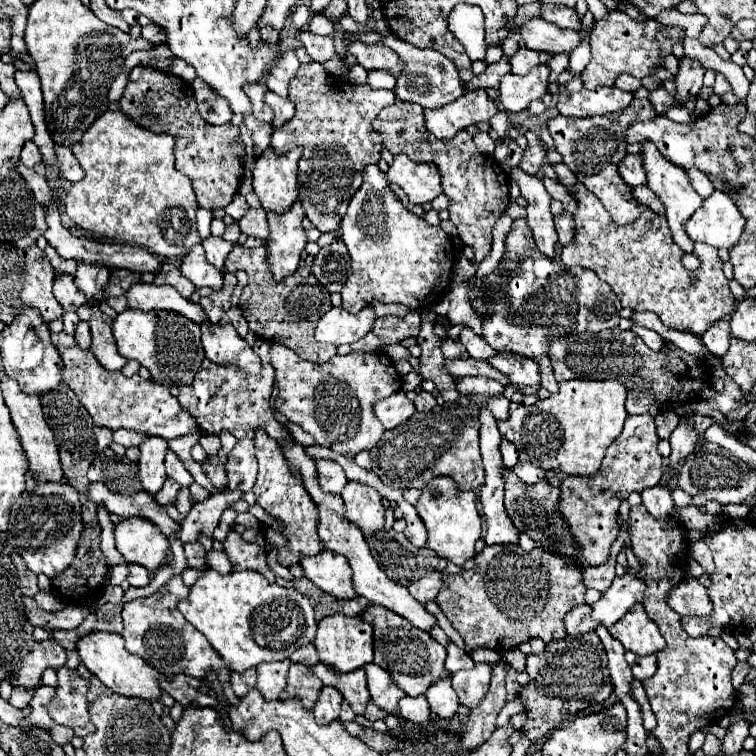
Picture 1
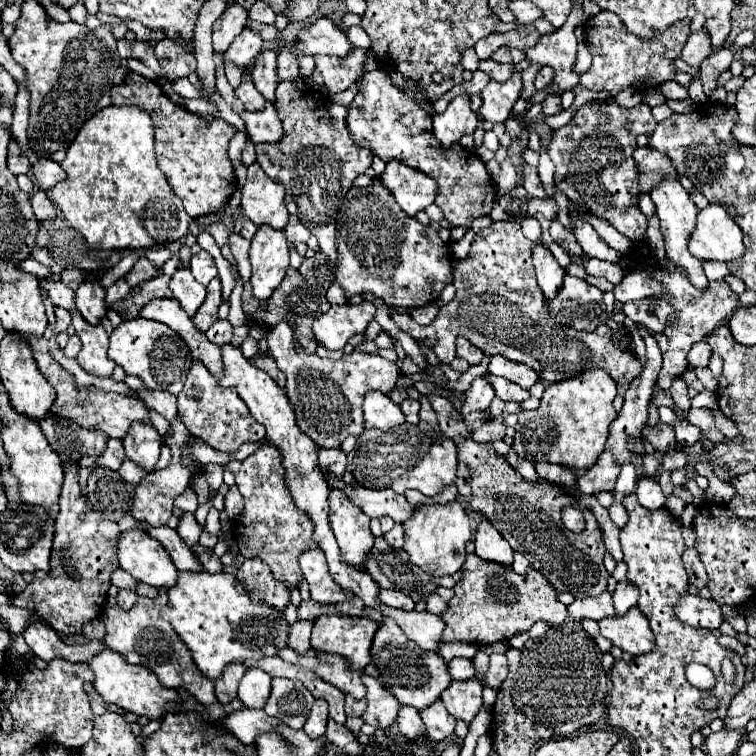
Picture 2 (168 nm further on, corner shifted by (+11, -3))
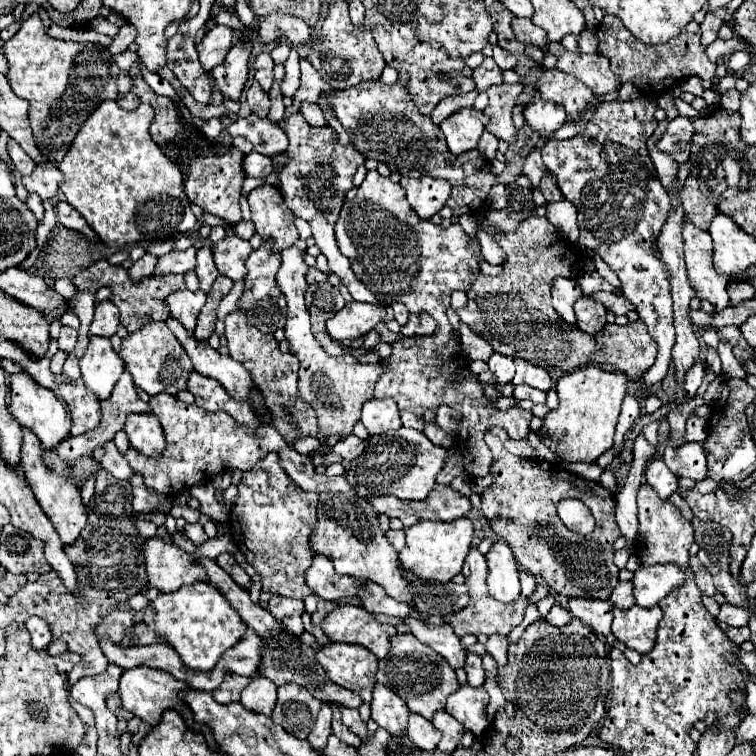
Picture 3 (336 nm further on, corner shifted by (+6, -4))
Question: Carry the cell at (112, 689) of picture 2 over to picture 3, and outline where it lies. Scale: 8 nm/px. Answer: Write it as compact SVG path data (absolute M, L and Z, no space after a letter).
M134 667L134 669L126 669L126 671L124 671L124 675L122 675L122 679L120 679L120 689L118 689L118 693L120 693L120 697L122 697L122 707L124 707L126 711L134 713L136 717L140 717L142 721L150 723L152 727L156 727L156 725L160 723L162 713L164 713L166 709L176 709L176 711L182 715L182 719L186 721L186 725L188 725L190 729L194 729L194 731L198 731L198 733L202 733L202 735L206 737L206 743L208 743L208 747L210 747L212 751L222 751L222 749L218 747L218 743L214 741L212 731L206 729L204 725L196 723L196 721L192 719L190 707L186 707L186 701L182 701L180 691L184 691L184 689L188 689L188 687L190 687L188 683L182 683L182 681L174 679L170 673L166 673L166 671L162 671L162 669Z

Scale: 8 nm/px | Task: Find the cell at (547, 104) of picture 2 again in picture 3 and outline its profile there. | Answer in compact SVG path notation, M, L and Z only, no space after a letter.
M536 97L524 109L524 119L532 127L532 131L554 133L566 122L567 113L563 106Z

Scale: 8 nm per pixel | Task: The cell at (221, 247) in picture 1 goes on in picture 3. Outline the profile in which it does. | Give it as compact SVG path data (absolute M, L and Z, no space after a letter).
M202 247L202 249L198 251L198 265L196 265L194 273L196 273L196 277L198 277L200 289L202 289L204 293L208 293L210 287L212 287L212 283L214 283L214 279L220 275L218 269L216 269L216 265L214 265L212 249L210 249L210 247Z

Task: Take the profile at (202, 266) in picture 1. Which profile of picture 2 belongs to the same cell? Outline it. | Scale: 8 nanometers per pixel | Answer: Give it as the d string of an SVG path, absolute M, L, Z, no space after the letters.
M183 244L179 248L179 264L181 266L177 266L177 270L169 282L169 288L173 290L173 298L179 300L179 304L185 308L185 312L189 316L193 316L197 312L197 308L201 306L201 302L205 300L205 294L207 294L205 286L201 286L189 270L191 256L193 256L191 248Z

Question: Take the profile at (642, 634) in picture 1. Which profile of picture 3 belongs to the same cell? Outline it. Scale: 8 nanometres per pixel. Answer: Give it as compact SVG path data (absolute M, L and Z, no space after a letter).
M638 605L630 609L614 607L612 633L626 647L636 649L638 653L648 653L656 643L656 627L662 619L662 609L658 605L642 609Z

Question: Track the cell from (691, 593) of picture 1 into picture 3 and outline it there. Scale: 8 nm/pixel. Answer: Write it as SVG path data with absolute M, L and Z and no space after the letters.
M724 603L720 607L720 615L716 619L726 623L726 625L730 625L730 627L744 627L748 623L748 619L750 619L750 613L744 607L736 607L736 605Z

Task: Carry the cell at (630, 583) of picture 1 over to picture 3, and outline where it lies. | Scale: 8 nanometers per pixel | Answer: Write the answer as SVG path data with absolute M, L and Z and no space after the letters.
M650 565L634 573L634 597L640 607L652 607L670 591L684 583L682 567L678 565Z

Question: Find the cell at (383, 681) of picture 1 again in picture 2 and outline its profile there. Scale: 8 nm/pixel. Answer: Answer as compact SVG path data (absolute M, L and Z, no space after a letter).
M363 674L363 684L367 688L367 710L363 720L373 728L389 728L399 712L399 702L389 690L385 690L377 680Z

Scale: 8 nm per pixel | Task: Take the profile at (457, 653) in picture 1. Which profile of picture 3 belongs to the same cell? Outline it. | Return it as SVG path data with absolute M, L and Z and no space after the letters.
M468 653L464 671L466 671L466 675L468 675L468 685L470 685L470 687L482 687L482 683L484 683L484 667L482 667L480 655Z

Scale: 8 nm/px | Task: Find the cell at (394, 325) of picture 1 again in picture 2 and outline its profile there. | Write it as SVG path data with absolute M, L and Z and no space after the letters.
M493 222L475 236L469 256L455 268L455 298L439 308L437 318L429 326L421 326L409 314L399 314L393 310L391 317L413 340L435 340L433 350L441 364L449 364L455 358L455 340L463 336L485 354L501 354L507 360L529 366L549 384L601 368L619 388L615 396L615 410L619 412L629 384L641 374L643 366L631 352L625 350L625 346L621 346L621 342L613 340L607 324L601 324L595 332L579 332L559 326L549 316L545 296L535 280L531 250L533 242L523 236L517 222Z

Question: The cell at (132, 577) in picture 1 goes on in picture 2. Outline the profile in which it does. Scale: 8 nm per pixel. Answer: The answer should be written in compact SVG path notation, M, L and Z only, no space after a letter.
M119 590L117 594L117 604L123 608L123 610L129 610L137 600L137 594L133 590Z

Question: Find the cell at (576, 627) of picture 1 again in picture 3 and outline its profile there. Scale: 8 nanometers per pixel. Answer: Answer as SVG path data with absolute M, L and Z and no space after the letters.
M620 581L614 589L614 593L610 595L610 603L612 605L622 605L624 609L634 605L634 587L630 587L630 581Z

